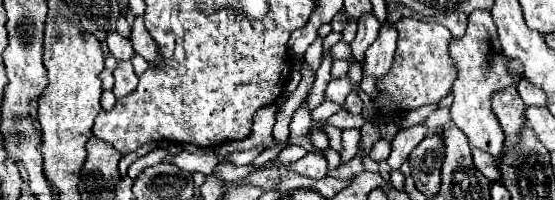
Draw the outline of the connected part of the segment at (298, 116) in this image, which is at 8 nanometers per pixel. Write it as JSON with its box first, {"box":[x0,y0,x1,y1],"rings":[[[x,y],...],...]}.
{"box":[288,105,324,155],"rings":[[[302,105],[302,107],[294,113],[294,117],[292,117],[288,145],[300,145],[300,147],[304,147],[306,151],[314,151],[314,153],[318,153],[318,155],[324,155],[324,151],[320,151],[320,149],[316,149],[316,147],[312,145],[312,139],[308,137],[308,129],[310,129],[310,127],[312,127],[312,117],[310,117],[306,105]]]}

